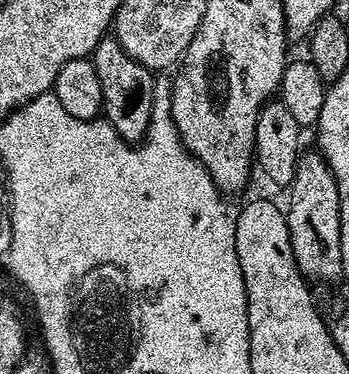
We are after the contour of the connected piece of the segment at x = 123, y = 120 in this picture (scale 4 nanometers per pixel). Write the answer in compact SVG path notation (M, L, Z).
M105 35L97 43L90 59L94 63L94 71L98 71L98 83L102 83L103 116L124 141L129 143L143 141L148 133L148 125L152 121L152 108L156 94L153 70L142 67L142 63L130 59L130 55L122 51L122 47L112 35Z

